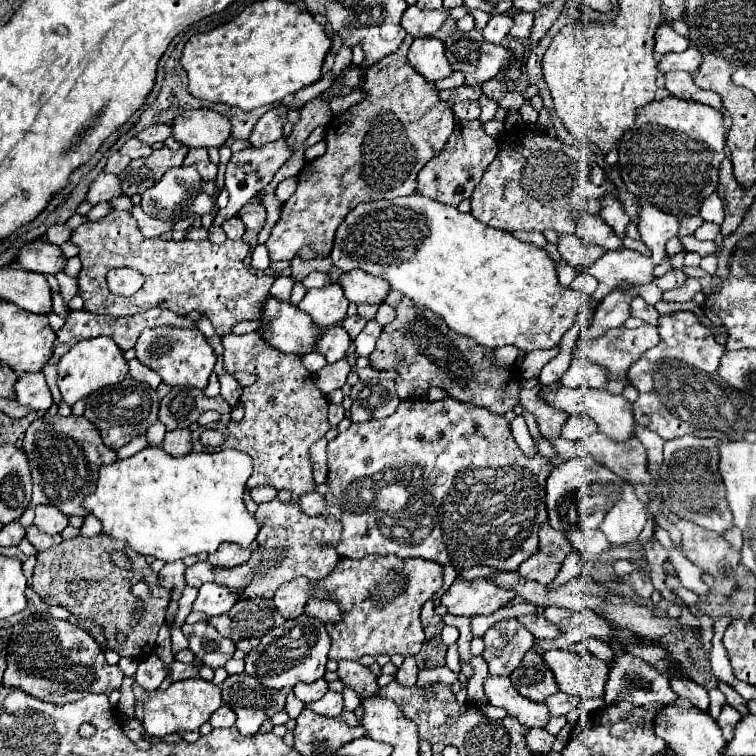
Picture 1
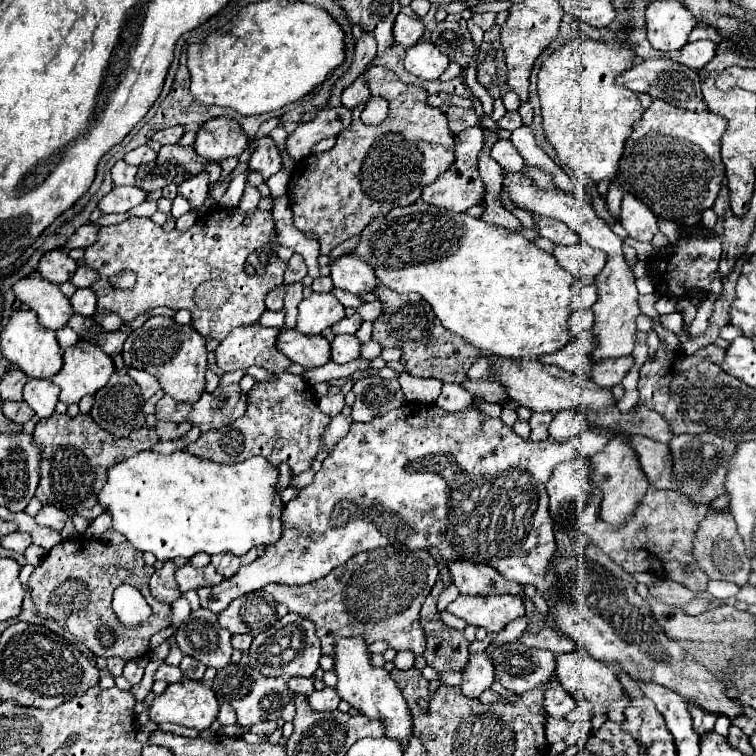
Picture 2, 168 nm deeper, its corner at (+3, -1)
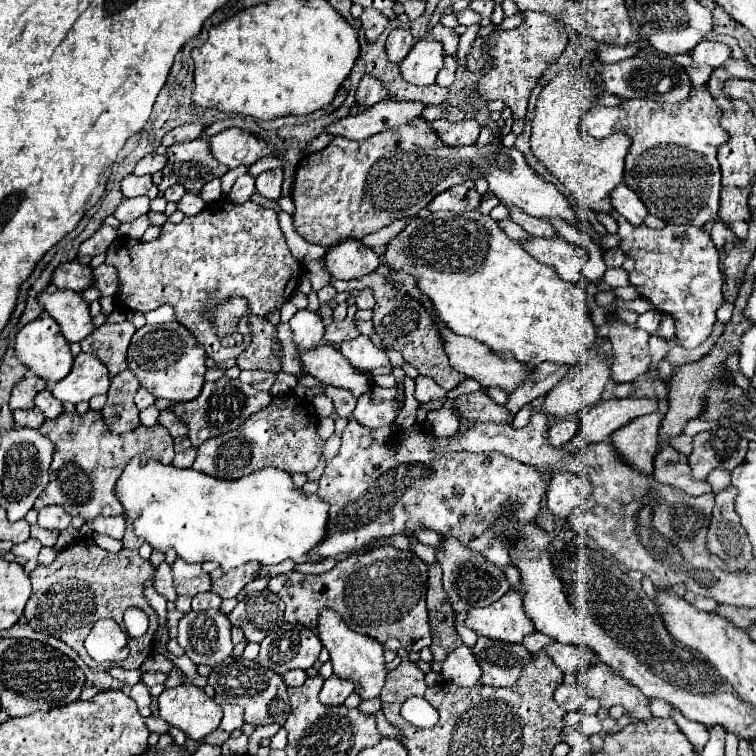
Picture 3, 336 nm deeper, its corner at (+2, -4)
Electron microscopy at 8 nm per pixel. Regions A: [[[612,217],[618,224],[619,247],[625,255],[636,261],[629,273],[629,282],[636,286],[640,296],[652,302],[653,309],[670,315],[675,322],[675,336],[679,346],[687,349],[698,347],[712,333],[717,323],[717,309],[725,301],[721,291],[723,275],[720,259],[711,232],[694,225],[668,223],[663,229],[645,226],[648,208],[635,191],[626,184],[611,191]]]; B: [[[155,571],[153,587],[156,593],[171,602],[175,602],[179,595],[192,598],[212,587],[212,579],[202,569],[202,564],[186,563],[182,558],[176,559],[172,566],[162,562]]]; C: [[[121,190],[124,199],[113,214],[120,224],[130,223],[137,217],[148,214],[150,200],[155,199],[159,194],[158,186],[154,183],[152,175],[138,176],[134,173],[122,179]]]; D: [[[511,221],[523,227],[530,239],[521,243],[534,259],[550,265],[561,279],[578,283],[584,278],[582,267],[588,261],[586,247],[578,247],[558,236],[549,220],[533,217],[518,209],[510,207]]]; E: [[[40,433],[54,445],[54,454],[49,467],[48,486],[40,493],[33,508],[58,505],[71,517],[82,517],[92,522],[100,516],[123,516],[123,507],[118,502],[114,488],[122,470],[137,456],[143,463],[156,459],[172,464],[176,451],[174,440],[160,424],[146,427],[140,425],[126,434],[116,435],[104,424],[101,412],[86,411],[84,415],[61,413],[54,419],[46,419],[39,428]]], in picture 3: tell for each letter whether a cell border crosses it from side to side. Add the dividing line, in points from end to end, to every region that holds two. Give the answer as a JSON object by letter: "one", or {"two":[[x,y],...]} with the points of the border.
{"A":{"two":[[613,210],[621,214],[633,226],[644,226]]},"B":{"two":[[171,566],[173,589],[178,595]]},"C":{"two":[[124,198],[146,195],[150,199]]},"D":{"two":[[530,236],[544,237],[558,237]]},"E":"one"}

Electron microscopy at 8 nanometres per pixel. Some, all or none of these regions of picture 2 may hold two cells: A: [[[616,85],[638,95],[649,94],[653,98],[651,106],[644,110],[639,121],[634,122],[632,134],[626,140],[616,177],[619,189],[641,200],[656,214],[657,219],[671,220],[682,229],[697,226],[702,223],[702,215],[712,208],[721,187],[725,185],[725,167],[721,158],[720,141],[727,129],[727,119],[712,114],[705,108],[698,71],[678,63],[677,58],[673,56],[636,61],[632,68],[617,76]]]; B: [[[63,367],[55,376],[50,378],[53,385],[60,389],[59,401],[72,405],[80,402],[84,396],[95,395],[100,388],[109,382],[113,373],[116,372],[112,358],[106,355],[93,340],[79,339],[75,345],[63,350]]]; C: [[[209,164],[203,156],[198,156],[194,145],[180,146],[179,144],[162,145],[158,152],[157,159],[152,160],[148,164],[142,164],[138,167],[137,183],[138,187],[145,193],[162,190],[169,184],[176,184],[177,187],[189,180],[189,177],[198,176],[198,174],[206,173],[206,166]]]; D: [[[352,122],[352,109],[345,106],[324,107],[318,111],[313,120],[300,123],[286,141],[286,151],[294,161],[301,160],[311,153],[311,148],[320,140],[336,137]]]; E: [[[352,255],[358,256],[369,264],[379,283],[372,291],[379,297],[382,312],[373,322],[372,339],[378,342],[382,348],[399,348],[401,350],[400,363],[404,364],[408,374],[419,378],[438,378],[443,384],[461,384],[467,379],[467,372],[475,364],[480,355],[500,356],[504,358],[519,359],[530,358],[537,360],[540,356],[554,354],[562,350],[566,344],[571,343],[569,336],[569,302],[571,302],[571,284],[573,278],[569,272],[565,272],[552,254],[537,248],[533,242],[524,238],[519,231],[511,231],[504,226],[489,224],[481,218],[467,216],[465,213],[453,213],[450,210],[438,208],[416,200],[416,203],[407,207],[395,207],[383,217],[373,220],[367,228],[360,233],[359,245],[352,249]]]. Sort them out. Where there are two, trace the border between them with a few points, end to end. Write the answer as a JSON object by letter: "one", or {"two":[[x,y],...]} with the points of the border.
{"A":{"two":[[653,99],[663,99],[673,105],[686,109],[704,108]]},"B":"one","C":"one","D":"one","E":{"two":[[379,282],[400,292],[417,293],[446,329],[460,335],[476,347],[480,354]]}}

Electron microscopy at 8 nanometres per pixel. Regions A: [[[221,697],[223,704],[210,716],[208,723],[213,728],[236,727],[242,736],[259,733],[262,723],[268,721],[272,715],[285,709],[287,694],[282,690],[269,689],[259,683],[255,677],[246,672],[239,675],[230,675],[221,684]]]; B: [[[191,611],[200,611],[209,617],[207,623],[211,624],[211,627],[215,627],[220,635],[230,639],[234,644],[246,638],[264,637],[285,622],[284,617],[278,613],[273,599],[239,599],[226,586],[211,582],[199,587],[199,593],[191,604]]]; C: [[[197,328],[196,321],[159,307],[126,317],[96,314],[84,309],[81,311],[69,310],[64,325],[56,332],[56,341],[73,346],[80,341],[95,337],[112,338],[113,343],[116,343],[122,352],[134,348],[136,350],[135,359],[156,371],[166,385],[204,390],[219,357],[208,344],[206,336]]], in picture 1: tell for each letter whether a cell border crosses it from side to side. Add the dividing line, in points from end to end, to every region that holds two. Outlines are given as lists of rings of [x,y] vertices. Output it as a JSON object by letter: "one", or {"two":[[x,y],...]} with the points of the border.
{"A":{"two":[[223,704],[227,704],[235,714],[235,725]]},"B":{"two":[[239,600],[221,614],[209,618]]},"C":{"two":[[196,328],[180,328],[167,325],[146,328],[137,337],[133,347]]}}

